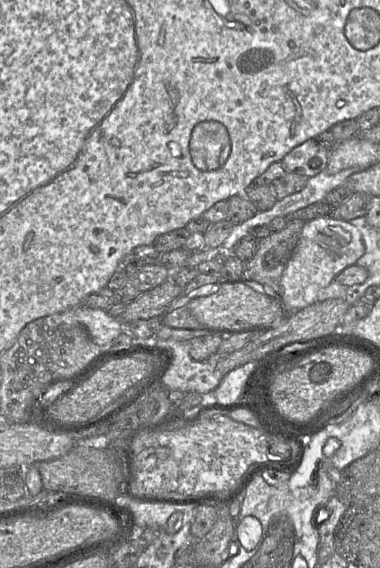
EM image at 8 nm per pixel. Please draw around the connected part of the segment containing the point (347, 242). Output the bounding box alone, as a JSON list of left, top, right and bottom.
[279,217,364,316]

